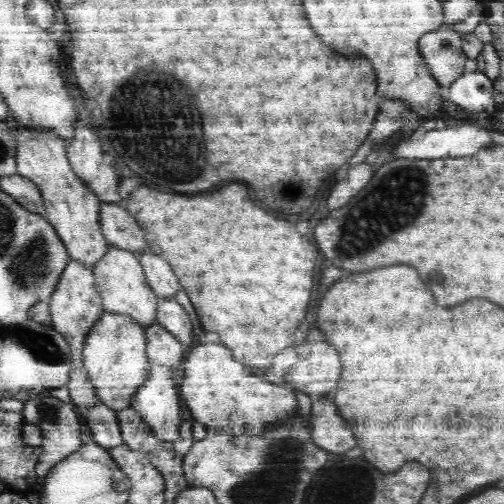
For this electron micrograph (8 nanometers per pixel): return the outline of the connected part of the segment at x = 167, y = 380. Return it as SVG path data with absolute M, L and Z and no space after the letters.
M151 365L150 376L144 382L139 392L131 400L131 407L136 410L144 422L152 429L154 436L162 441L180 440L180 422L182 422L182 414L180 414L181 396L176 390L176 382L172 377L172 368L169 366Z

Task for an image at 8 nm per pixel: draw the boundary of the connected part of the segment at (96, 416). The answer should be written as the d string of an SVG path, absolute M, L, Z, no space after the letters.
M100 402L92 408L83 409L82 413L82 423L86 426L88 437L107 450L124 445L116 411Z

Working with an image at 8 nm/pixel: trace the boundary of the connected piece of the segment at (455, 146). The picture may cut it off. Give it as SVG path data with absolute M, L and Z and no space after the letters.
M453 125L451 128L426 131L422 138L414 142L402 140L394 150L395 159L404 158L456 158L476 154L480 148L492 144L492 138L486 130L476 125Z

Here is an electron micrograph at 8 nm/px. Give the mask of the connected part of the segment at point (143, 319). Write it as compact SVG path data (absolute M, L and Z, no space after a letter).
M110 248L106 256L94 265L95 287L101 296L105 312L125 314L144 329L156 320L158 295L151 289L145 277L140 259L128 250Z

